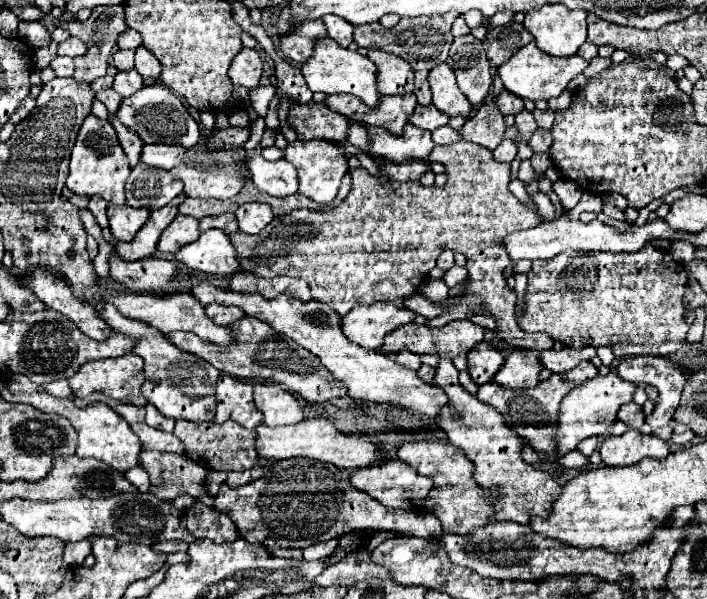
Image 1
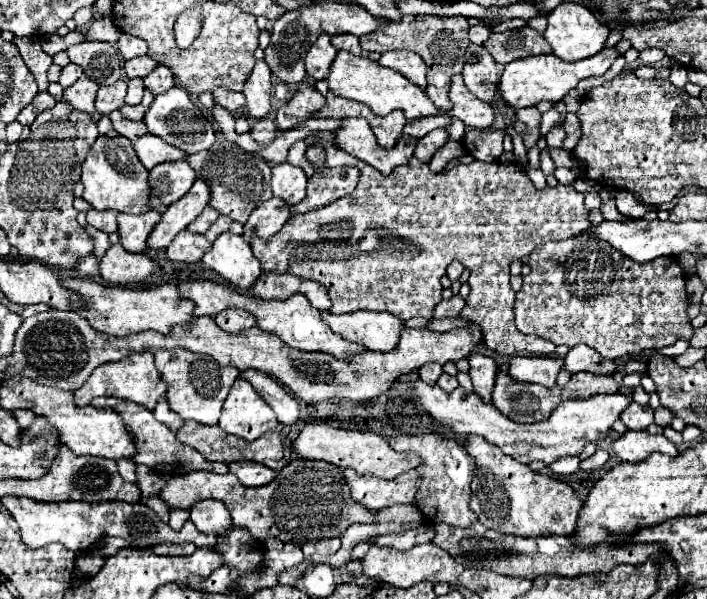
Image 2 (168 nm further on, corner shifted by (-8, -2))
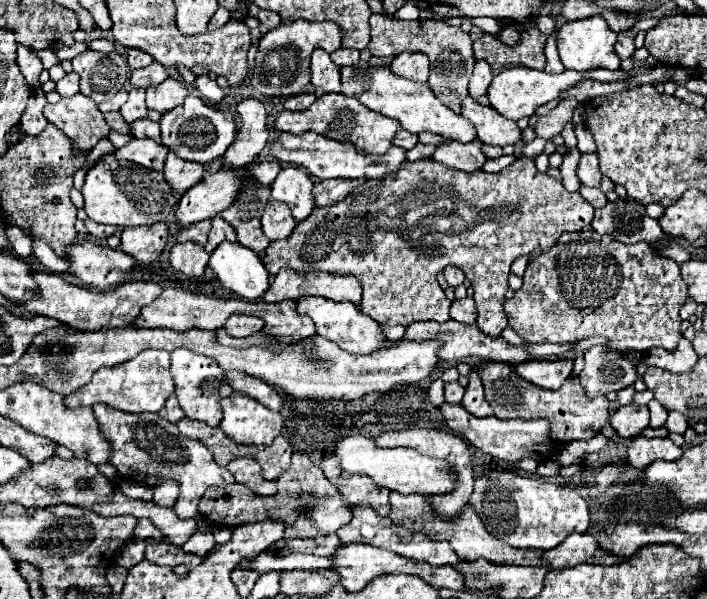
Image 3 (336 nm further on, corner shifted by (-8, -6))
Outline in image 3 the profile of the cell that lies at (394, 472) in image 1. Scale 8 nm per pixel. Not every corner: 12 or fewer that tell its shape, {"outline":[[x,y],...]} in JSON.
{"outline":[[334,456],[320,462],[324,476],[348,504],[390,514],[390,490],[368,476],[348,474]]}

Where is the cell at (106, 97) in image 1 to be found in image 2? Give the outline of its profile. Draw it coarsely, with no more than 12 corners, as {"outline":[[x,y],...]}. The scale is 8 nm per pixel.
{"outline":[[122,106],[124,118],[142,122],[146,110],[138,106]]}

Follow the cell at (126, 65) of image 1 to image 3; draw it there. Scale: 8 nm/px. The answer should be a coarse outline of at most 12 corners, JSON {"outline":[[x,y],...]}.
{"outline":[[158,62],[132,70],[130,82],[134,88],[164,82],[168,70]]}

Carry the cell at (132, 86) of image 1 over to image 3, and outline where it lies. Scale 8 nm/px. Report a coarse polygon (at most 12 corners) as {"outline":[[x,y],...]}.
{"outline":[[132,88],[120,114],[128,124],[146,118],[144,90]]}

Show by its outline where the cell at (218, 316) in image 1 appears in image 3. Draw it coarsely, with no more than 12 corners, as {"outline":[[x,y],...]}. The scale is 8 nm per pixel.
{"outline":[[232,314],[224,330],[244,338],[260,332],[264,322],[256,316]]}

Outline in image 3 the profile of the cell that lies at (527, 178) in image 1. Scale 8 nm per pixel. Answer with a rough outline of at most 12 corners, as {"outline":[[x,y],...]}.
{"outline":[[560,100],[546,116],[534,114],[530,126],[538,138],[560,134],[580,102]]}

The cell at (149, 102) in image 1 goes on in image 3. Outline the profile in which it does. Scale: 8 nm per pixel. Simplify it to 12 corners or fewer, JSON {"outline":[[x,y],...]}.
{"outline":[[188,96],[160,118],[162,144],[208,164],[234,142],[232,114]]}

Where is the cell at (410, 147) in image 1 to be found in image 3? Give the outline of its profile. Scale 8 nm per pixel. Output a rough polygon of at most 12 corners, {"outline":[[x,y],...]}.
{"outline":[[316,132],[280,134],[270,154],[318,178],[382,180],[406,150],[364,154]]}

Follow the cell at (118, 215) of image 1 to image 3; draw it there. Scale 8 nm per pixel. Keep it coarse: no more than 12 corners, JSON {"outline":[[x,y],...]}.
{"outline":[[168,226],[122,230],[122,252],[150,264],[166,246]]}

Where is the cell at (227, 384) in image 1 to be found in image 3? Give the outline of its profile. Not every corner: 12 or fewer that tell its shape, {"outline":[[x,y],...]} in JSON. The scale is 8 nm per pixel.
{"outline":[[242,392],[220,402],[238,444],[272,444],[282,416]]}

